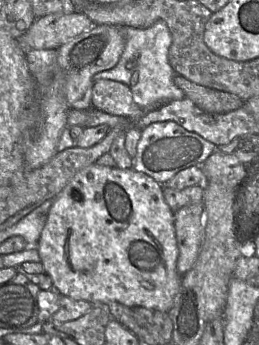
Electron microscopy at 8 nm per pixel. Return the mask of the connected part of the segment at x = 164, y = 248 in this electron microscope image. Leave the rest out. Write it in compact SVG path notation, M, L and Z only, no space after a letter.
M92 164L78 171L68 182L64 189L52 200L52 205L47 215L46 223L36 245L40 262L44 271L50 276L53 288L63 296L74 300L85 300L96 305L107 305L118 302L130 307L145 307L161 312L168 312L179 292L182 276L177 271L179 249L177 245L174 212L166 203L163 196L163 186L153 178L134 169L118 169Z

